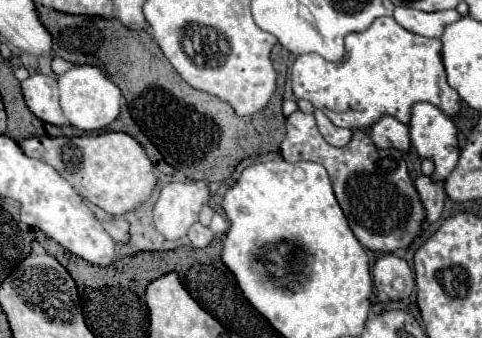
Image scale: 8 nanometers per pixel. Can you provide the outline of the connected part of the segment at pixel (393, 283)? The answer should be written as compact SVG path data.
M382 255L380 259L376 259L372 275L380 301L408 299L414 289L412 271L402 257Z

